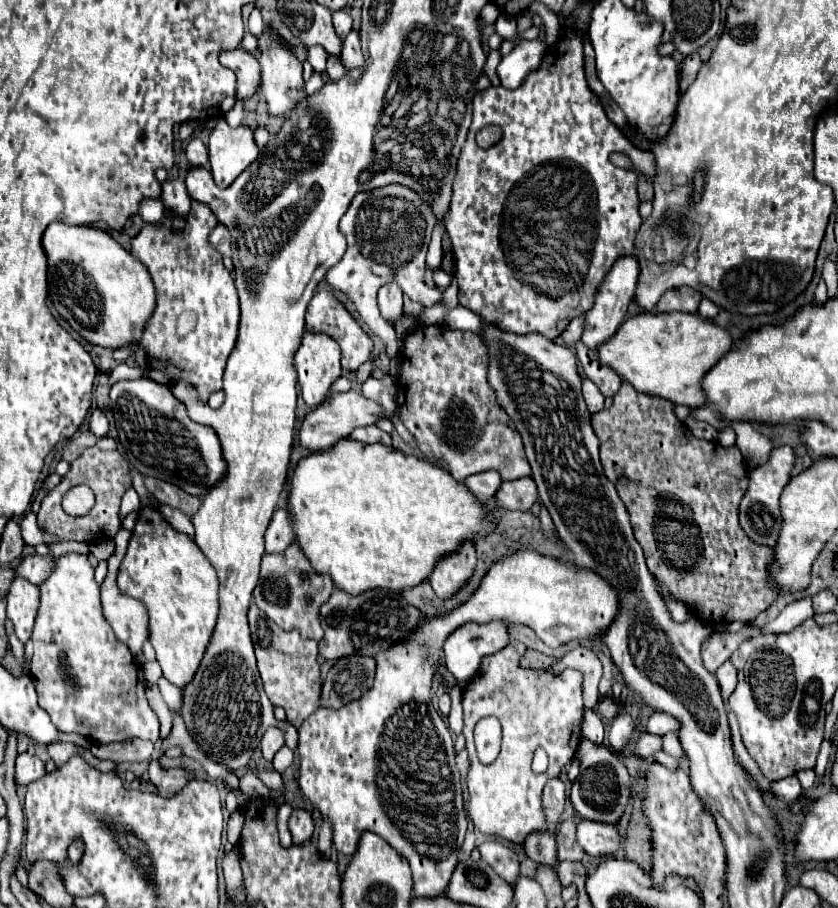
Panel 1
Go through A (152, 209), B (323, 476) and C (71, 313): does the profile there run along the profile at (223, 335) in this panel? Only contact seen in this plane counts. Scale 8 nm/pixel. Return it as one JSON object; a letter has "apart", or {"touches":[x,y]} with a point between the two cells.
{"A":{"touches":[154,223]},"B":"apart","C":{"touches":[153,286]}}

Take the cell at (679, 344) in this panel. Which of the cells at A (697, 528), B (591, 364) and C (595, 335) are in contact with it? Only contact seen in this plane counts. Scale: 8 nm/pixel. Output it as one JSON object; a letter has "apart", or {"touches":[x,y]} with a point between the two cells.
{"A":{"touches":[648,394]},"B":{"touches":[607,366]},"C":{"touches":[609,337]}}

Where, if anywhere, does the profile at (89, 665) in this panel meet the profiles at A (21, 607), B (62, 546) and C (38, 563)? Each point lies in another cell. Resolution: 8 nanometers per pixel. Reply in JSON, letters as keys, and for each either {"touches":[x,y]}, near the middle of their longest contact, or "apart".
{"A":{"touches":[36,612]},"B":{"touches":[72,552]},"C":{"touches":[48,572]}}

